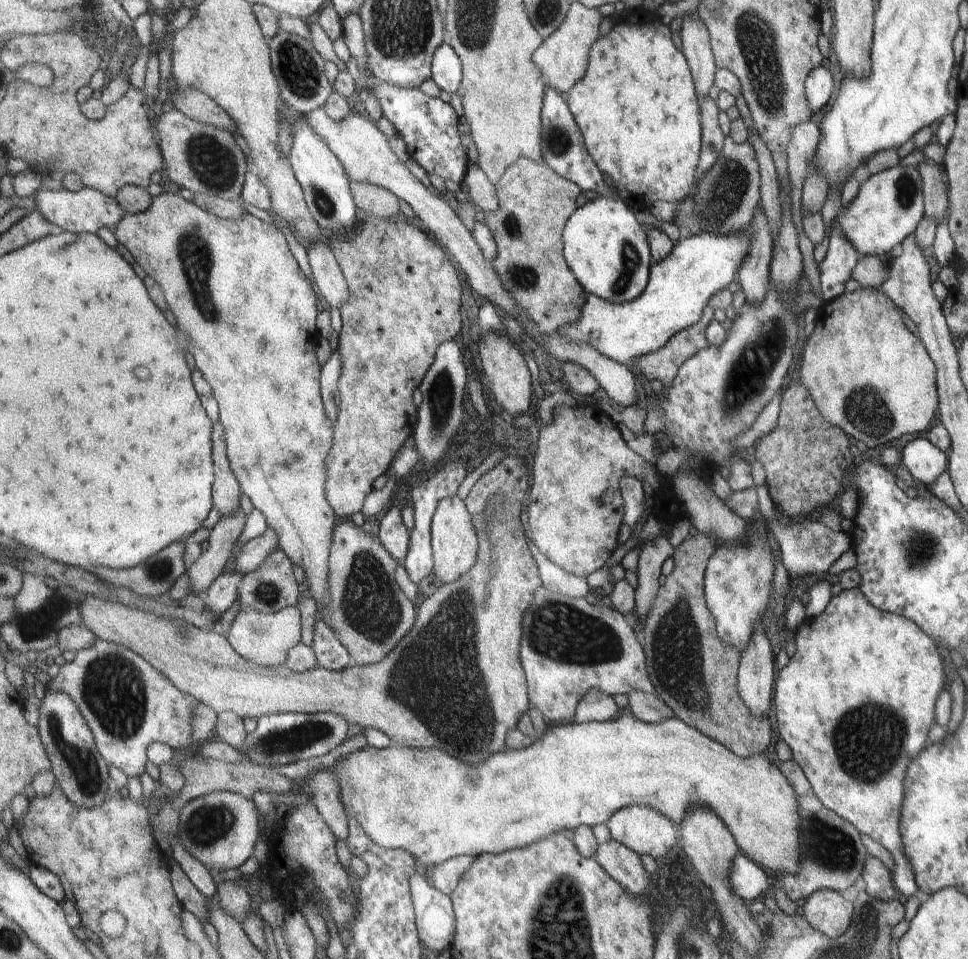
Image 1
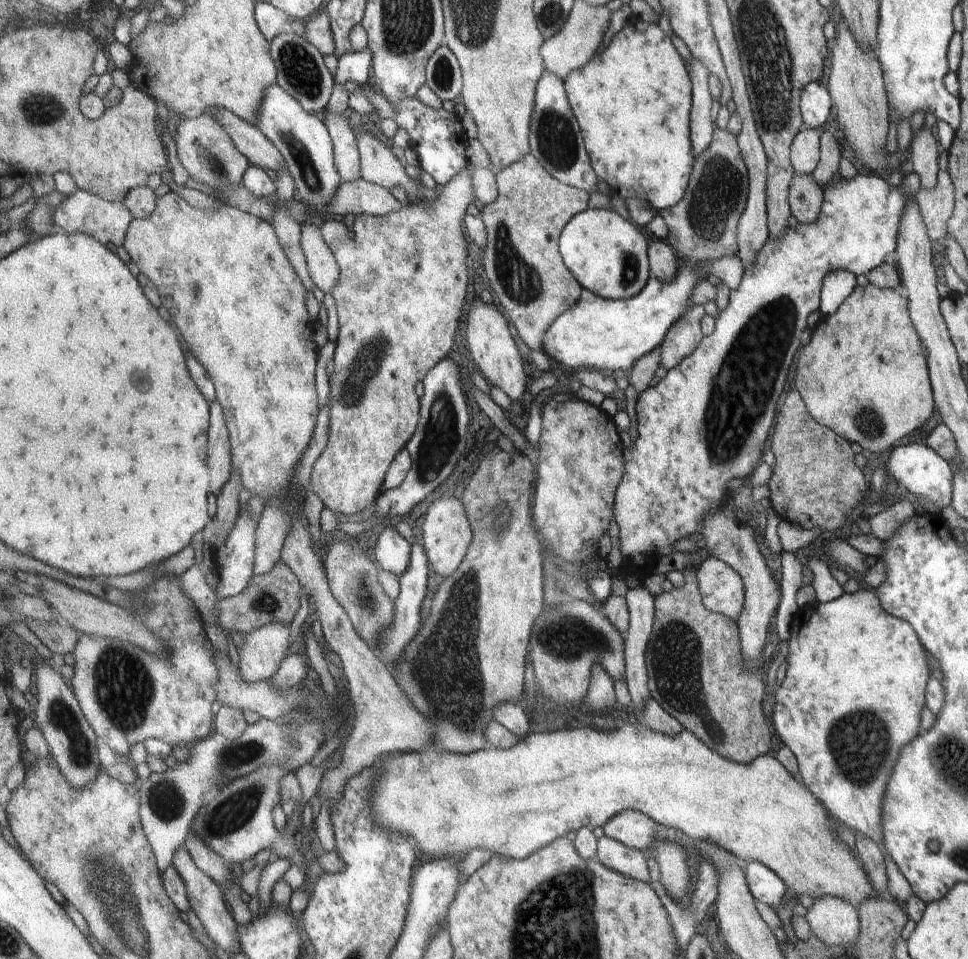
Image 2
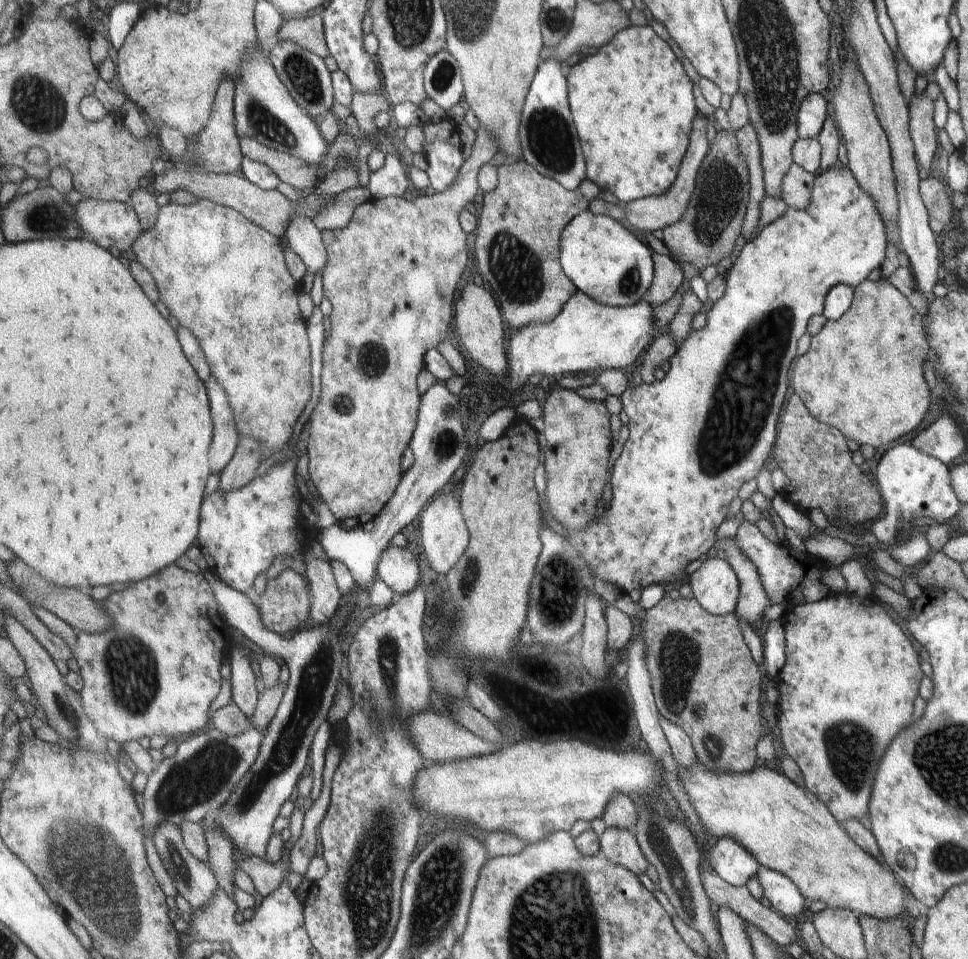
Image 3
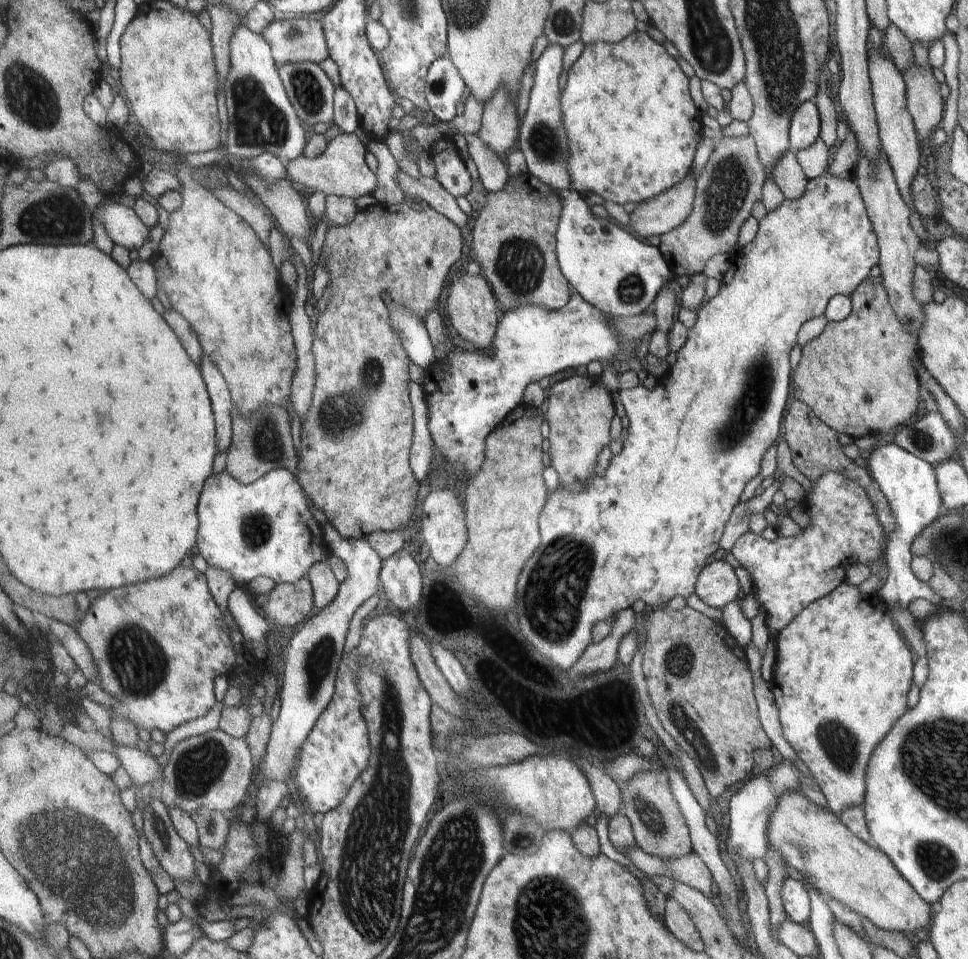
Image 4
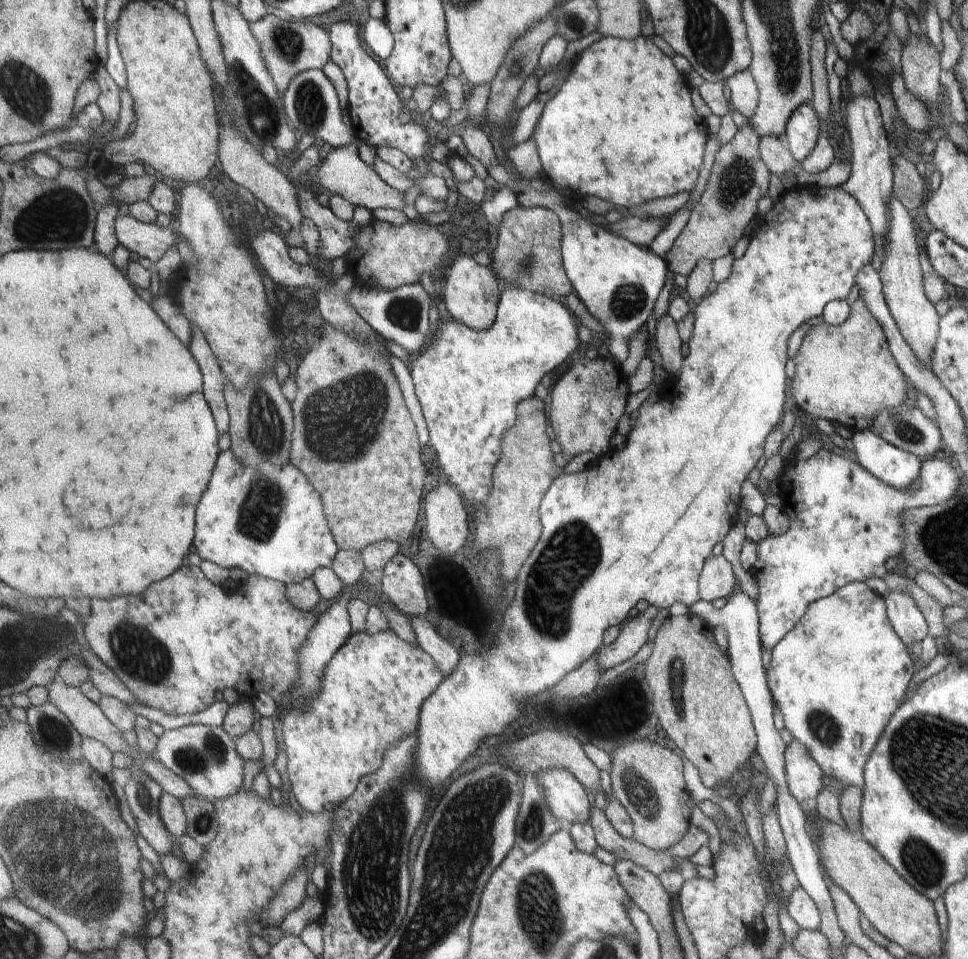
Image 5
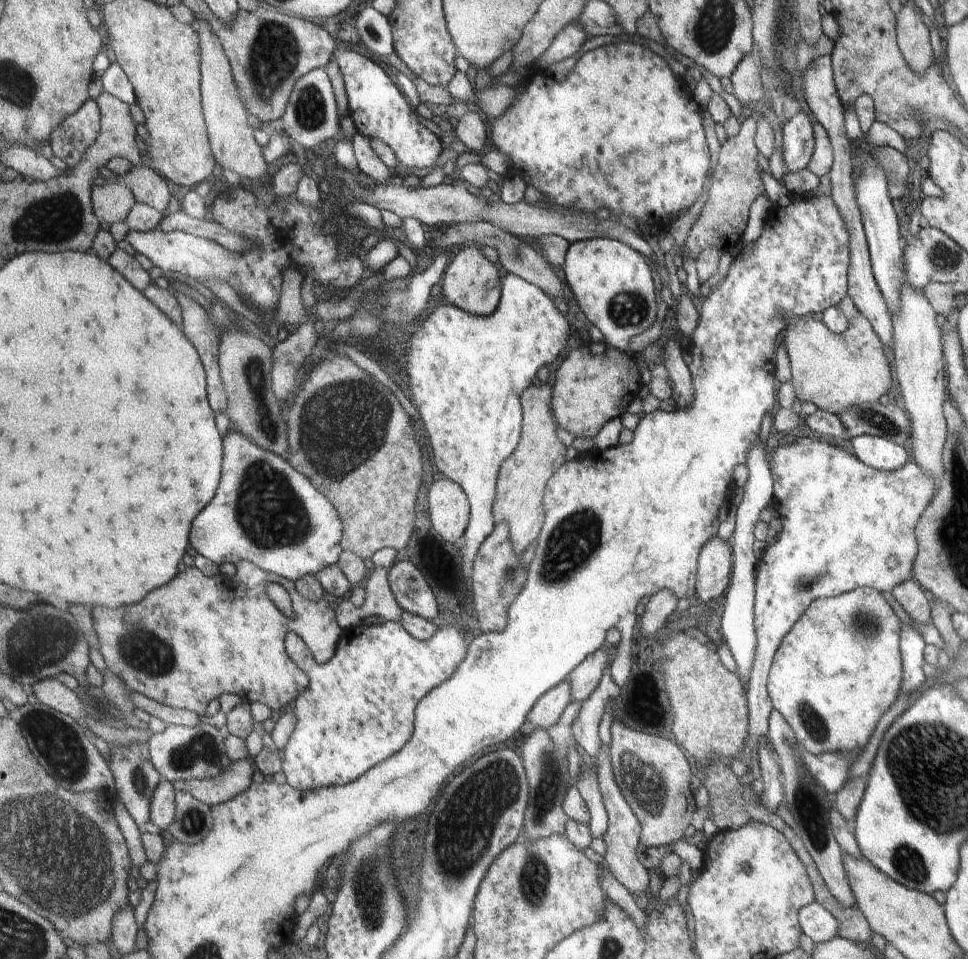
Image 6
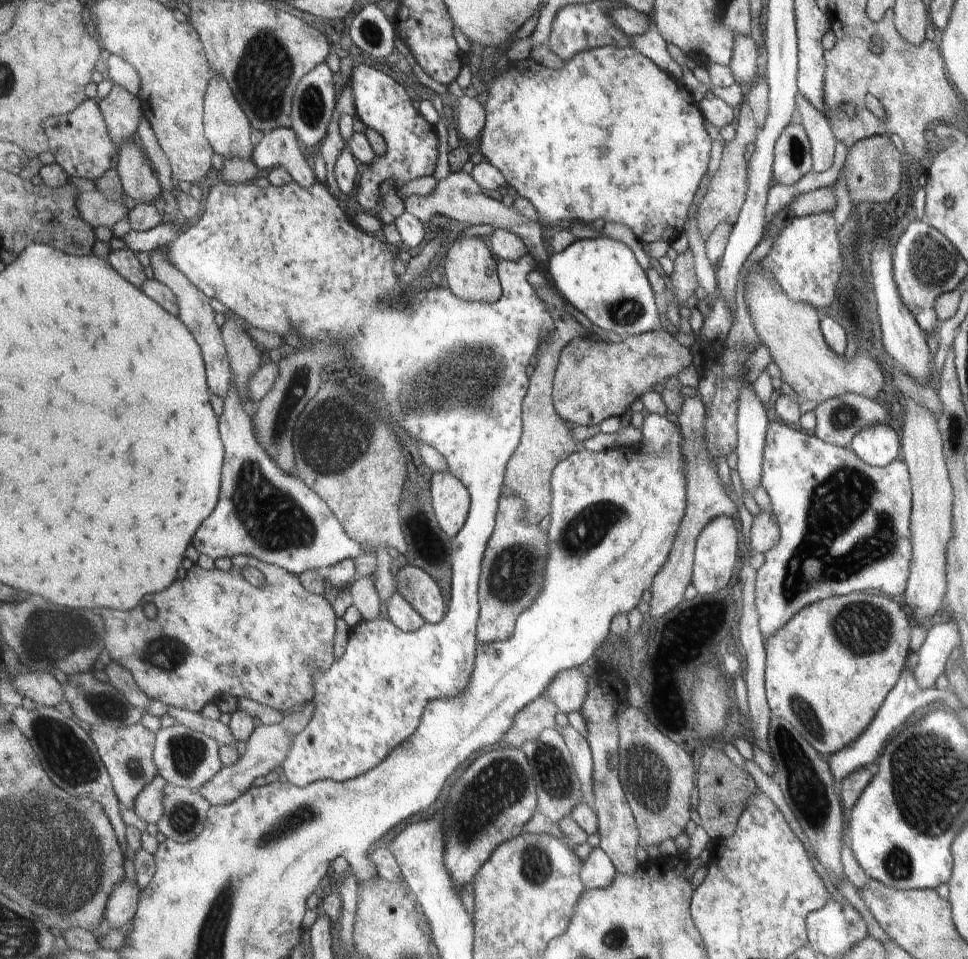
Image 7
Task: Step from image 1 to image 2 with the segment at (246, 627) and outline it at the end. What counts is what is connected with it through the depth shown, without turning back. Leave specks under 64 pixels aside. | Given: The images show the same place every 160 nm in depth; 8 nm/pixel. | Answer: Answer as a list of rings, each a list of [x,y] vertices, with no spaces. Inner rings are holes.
[[[273,622],[267,624],[255,632],[245,634],[245,646],[243,650],[239,650],[241,672],[243,672],[243,680],[247,682],[260,682],[261,680],[269,680],[281,669],[283,660],[289,655],[289,632],[290,624],[285,622]]]

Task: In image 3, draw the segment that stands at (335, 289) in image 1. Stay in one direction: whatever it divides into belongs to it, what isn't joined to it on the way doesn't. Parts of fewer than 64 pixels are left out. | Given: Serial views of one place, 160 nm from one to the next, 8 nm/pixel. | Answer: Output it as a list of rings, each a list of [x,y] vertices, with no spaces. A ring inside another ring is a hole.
[[[297,213],[290,220],[285,236],[291,248],[303,259],[308,270],[313,274],[323,275],[328,252],[322,231],[317,228],[313,219],[303,213]]]

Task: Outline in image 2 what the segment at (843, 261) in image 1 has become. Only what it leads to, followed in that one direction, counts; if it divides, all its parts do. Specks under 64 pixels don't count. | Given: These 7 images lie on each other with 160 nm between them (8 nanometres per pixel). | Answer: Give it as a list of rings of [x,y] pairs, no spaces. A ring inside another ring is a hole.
[[[845,270],[827,272],[821,280],[819,313],[831,316],[837,311],[839,304],[851,294],[856,286],[855,276]]]

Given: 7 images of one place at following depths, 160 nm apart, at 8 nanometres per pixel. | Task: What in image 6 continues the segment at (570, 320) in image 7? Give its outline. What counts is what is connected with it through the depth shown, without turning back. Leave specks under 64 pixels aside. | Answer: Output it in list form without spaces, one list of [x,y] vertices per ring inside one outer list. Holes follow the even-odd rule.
[[[542,383],[541,386],[531,385],[522,394],[522,410],[524,423],[522,439],[517,450],[505,460],[498,476],[498,495],[494,504],[494,519],[496,523],[507,521],[510,524],[511,538],[515,550],[522,555],[533,542],[537,542],[546,523],[546,508],[544,499],[546,486],[550,478],[567,462],[565,454],[567,447],[557,436],[557,420],[552,408],[553,394],[551,386]]]

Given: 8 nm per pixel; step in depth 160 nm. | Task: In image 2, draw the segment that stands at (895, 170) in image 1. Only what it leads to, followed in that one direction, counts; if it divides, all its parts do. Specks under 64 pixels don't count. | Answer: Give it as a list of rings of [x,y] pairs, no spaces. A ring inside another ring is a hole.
[[[907,173],[902,176],[901,184],[896,187],[892,187],[887,183],[885,175],[871,174],[857,174],[849,180],[843,180],[837,177],[827,186],[823,186],[822,190],[822,204],[819,210],[819,216],[813,224],[797,224],[795,230],[787,229],[783,230],[781,238],[777,240],[771,240],[767,238],[767,242],[763,244],[761,250],[757,250],[757,256],[755,256],[755,262],[751,268],[745,268],[742,270],[743,276],[739,286],[735,290],[729,292],[729,302],[727,306],[723,307],[716,313],[714,317],[714,330],[711,336],[704,336],[699,342],[699,347],[689,356],[684,358],[683,362],[679,366],[669,371],[666,376],[660,381],[645,390],[636,401],[636,416],[637,416],[637,435],[632,447],[625,449],[625,474],[621,476],[621,482],[619,482],[619,488],[615,492],[615,504],[613,504],[613,520],[618,526],[618,541],[619,547],[622,552],[622,576],[636,576],[641,583],[653,574],[652,566],[661,556],[669,556],[673,554],[673,544],[683,540],[693,534],[700,534],[702,531],[702,521],[707,517],[707,514],[715,514],[719,511],[719,500],[723,498],[725,494],[725,484],[727,480],[731,478],[738,478],[744,480],[749,478],[753,472],[753,468],[757,466],[759,458],[761,458],[761,452],[765,446],[765,440],[767,440],[767,432],[771,428],[771,424],[774,423],[775,404],[779,398],[779,394],[785,386],[785,379],[787,376],[790,362],[793,360],[793,355],[800,345],[800,336],[803,330],[806,328],[806,319],[812,312],[815,312],[819,308],[820,304],[820,289],[821,280],[827,272],[833,270],[845,270],[852,273],[855,277],[858,274],[867,274],[872,269],[877,268],[884,263],[885,257],[893,253],[896,248],[897,238],[897,226],[899,226],[899,218],[901,218],[901,212],[903,208],[907,208],[907,202],[911,202],[911,198],[915,198],[920,188],[919,178],[914,173]]]

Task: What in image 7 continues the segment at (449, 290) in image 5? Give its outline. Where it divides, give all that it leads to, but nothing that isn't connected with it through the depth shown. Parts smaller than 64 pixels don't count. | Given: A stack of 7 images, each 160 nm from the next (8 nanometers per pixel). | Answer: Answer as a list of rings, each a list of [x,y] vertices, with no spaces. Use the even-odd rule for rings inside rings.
[[[461,235],[450,244],[445,260],[445,277],[449,288],[467,302],[483,301],[494,303],[501,299],[503,288],[499,282],[500,274],[497,274],[497,262],[483,242],[483,237]]]

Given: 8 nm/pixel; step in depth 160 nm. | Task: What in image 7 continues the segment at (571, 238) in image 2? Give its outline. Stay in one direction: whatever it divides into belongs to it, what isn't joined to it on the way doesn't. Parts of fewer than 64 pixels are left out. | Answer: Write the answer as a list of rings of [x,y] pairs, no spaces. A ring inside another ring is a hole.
[[[605,236],[576,240],[565,251],[554,253],[549,257],[547,270],[564,298],[585,315],[595,328],[599,327],[607,330],[607,332],[615,332],[623,340],[630,336],[663,329],[661,316],[659,316],[659,310],[657,310],[657,302],[655,302],[657,294],[654,292],[646,270],[643,270],[641,264],[637,262],[633,250],[620,241]]]

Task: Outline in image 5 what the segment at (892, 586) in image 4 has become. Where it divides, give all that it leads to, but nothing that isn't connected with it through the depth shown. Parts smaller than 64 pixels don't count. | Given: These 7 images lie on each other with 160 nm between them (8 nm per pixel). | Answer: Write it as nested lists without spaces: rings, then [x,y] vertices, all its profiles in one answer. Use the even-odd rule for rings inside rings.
[[[869,429],[853,432],[850,440],[857,462],[881,482],[903,490],[918,479],[921,459],[914,454],[881,440]],[[888,590],[883,600],[889,624],[907,650],[913,642],[921,642],[928,635],[923,615],[907,593]]]

